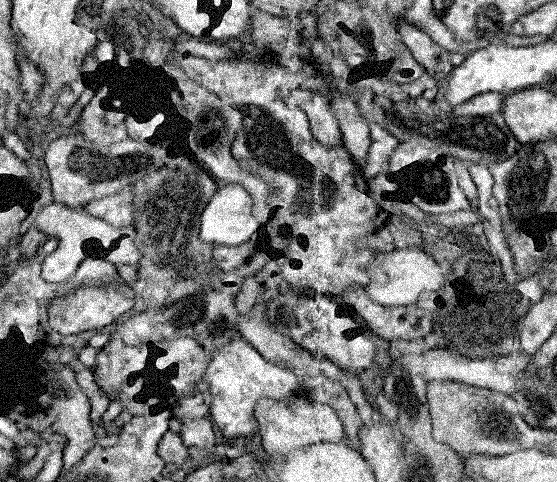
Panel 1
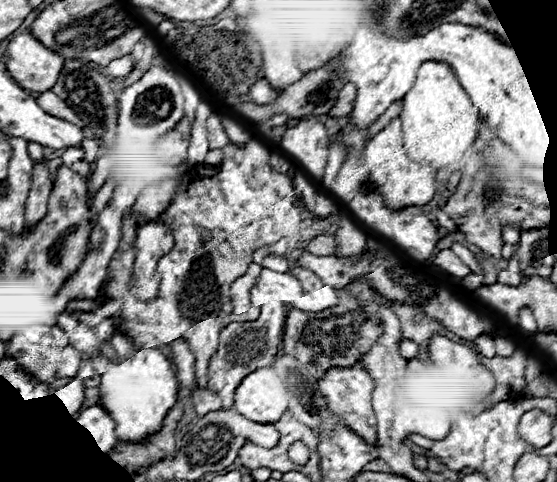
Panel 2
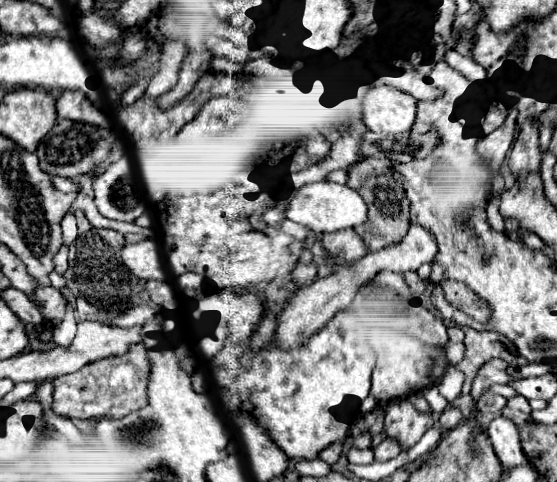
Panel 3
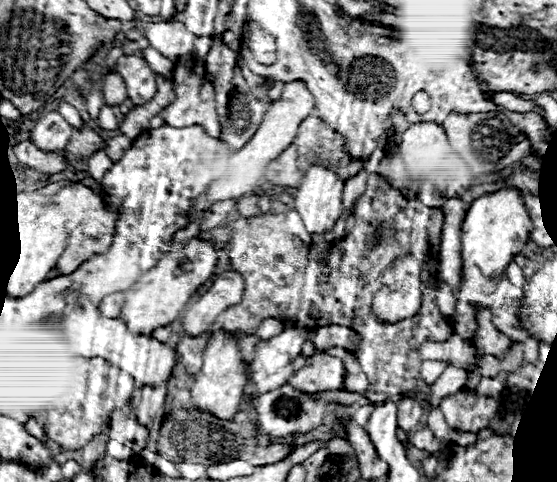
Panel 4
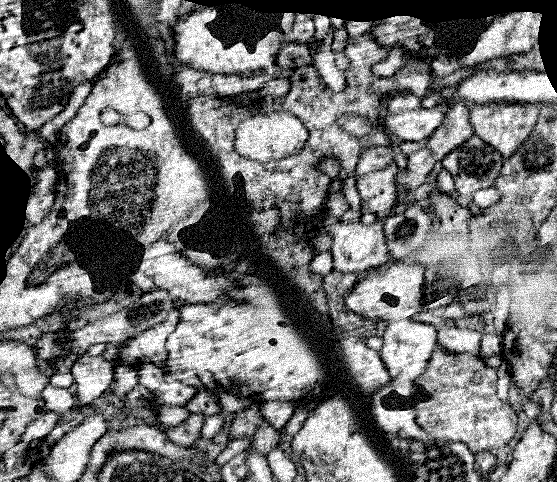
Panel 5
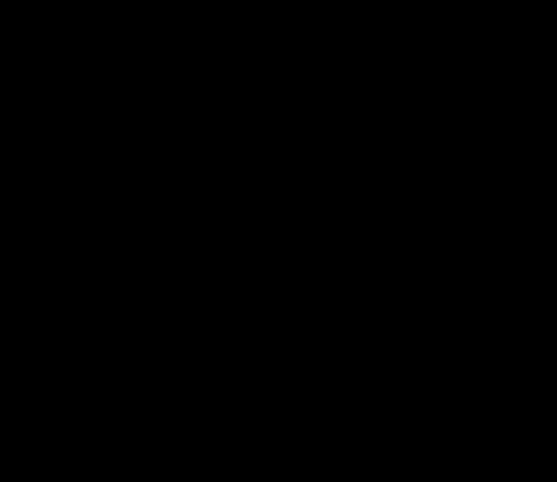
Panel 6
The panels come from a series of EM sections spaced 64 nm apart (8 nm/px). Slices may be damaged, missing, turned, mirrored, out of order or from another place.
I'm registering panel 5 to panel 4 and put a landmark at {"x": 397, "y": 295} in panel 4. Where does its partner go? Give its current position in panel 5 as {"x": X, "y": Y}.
{"x": 281, "y": 136}

